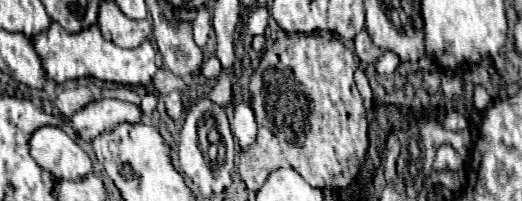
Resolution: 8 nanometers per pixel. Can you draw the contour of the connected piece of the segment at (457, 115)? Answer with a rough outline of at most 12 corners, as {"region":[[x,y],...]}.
{"region":[[456,108],[448,110],[443,125],[448,130],[469,128],[466,116]]}

